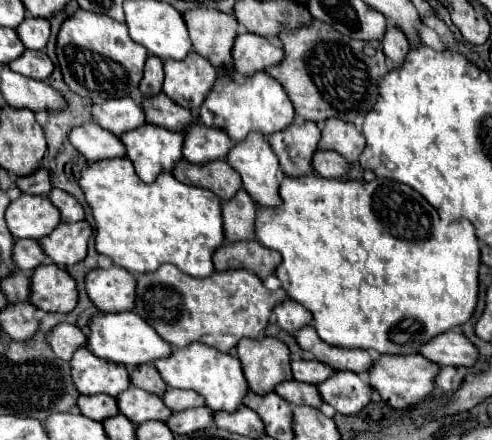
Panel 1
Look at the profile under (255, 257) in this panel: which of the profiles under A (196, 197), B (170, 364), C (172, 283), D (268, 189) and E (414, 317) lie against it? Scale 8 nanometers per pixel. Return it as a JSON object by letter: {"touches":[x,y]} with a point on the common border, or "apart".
{"A":{"touches":[213,255]},"B":"apart","C":{"touches":[239,269]},"D":"apart","E":{"touches":[272,249]}}

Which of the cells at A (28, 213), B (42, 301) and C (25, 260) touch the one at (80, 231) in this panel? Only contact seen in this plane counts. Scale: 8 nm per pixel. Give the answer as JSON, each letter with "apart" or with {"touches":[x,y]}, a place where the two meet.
{"A":{"touches":[49,233]},"B":{"touches":[57,265]},"C":{"touches":[43,251]}}

